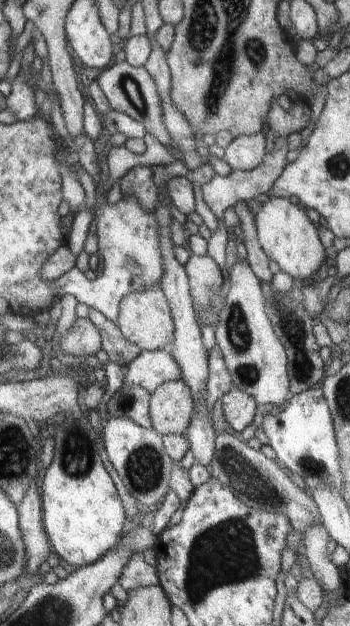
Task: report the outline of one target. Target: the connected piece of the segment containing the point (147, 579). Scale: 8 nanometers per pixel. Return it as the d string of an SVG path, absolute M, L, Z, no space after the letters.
M138 552L131 556L128 564L122 569L118 583L126 592L134 590L134 588L158 585L156 567L146 562L144 552Z

